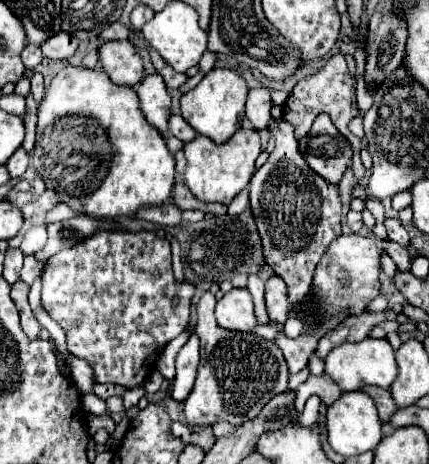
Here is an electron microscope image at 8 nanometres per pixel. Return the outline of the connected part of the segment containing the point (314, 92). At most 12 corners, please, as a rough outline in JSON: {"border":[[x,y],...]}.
{"border":[[341,53],[303,77],[283,105],[295,137],[319,113],[349,141],[359,115],[353,79]]}

